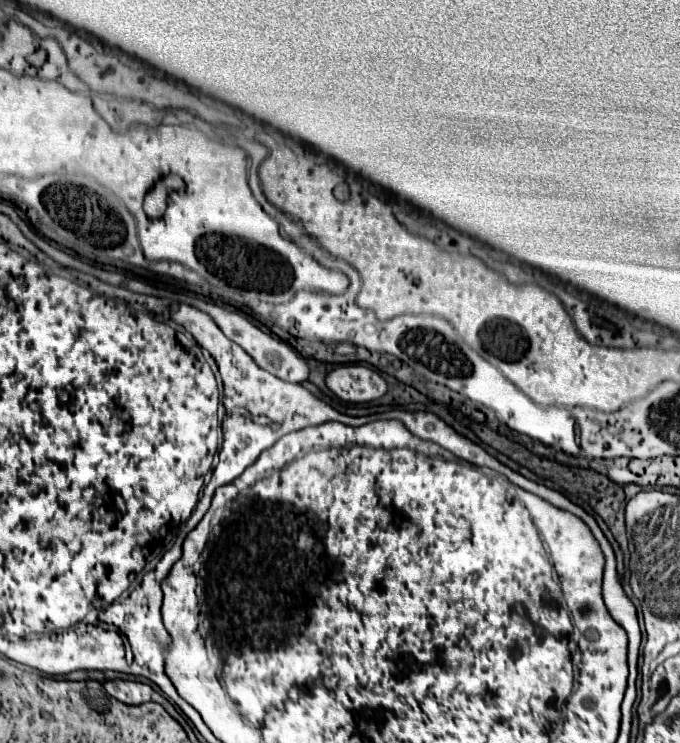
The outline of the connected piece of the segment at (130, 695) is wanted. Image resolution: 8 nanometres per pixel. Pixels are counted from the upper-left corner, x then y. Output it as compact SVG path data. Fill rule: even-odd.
M112 679L104 683L104 689L116 697L122 703L128 705L140 705L146 701L158 701L158 703L166 703L166 697L160 695L158 691L154 691L150 685L140 683L140 681L124 681L124 679Z

